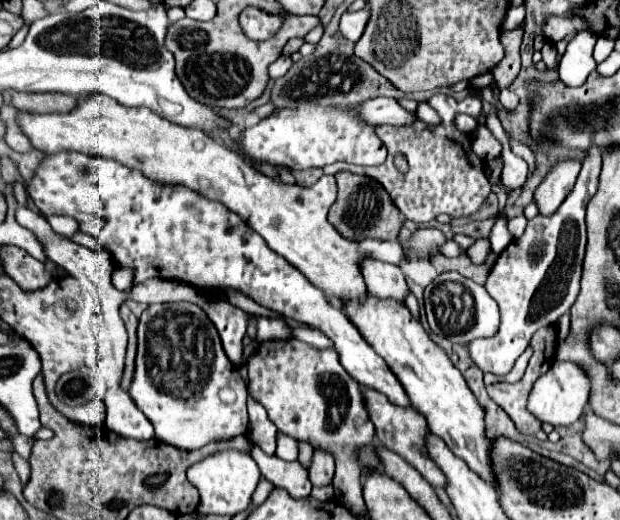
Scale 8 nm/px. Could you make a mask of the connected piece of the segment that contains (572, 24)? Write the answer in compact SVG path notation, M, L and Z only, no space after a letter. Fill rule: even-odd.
M551 16L549 22L547 22L547 26L543 28L545 38L547 38L549 42L557 42L557 40L565 38L567 34L581 32L581 30L587 30L587 24L583 24L583 20L579 20L577 16L569 16L569 18Z

